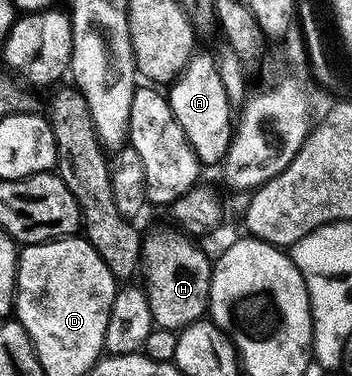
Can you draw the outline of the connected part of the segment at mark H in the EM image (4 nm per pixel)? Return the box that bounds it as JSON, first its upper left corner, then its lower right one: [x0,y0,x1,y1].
[140,230,213,332]

